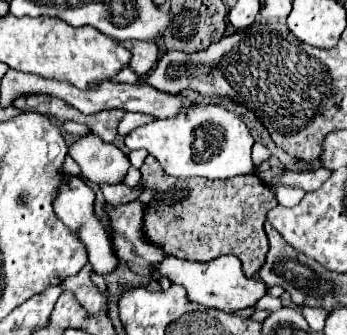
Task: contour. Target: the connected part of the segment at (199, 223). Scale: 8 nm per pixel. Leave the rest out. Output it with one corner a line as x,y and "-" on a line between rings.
153,156
145,158
141,166
141,174
143,174
143,180
139,182
139,186
155,188
157,202
159,202
159,204
151,204
151,208
145,210
145,234
149,236
151,242
163,246
165,254
177,256
181,260
197,260
197,262
207,262
221,254
233,254
241,260
243,272
247,278
253,278
261,270
267,256
267,236
265,236
263,224
265,224
267,212
277,204
277,200
273,192
255,174
233,176
227,180
211,180
201,176
175,178
165,174
161,164

